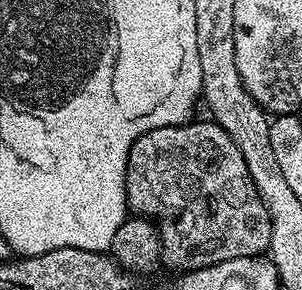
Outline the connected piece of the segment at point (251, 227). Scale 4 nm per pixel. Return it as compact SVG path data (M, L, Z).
M204 120L147 131L126 153L126 206L132 214L155 222L160 231L162 266L174 273L199 270L231 258L260 256L270 245L270 215L251 179L243 153L217 122Z

